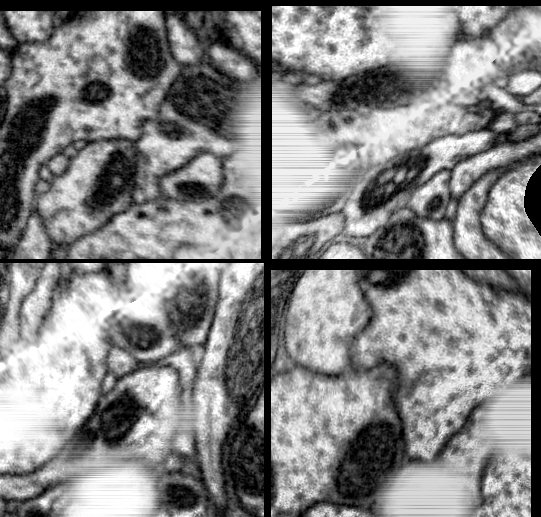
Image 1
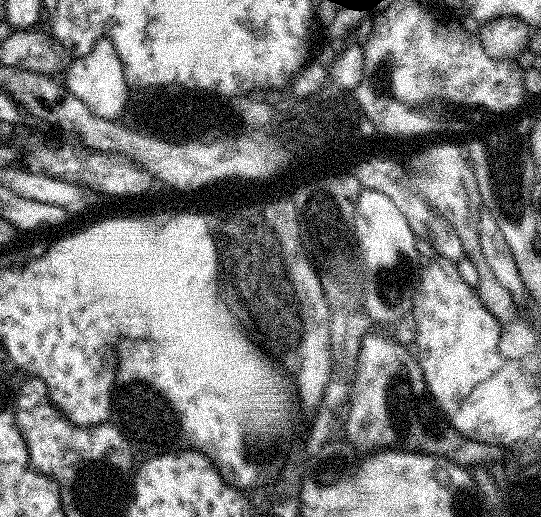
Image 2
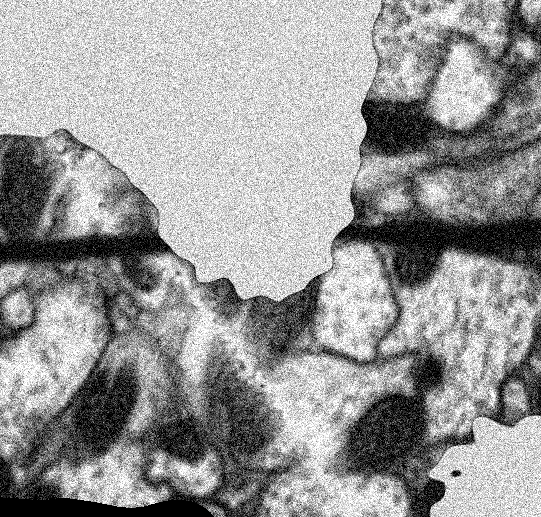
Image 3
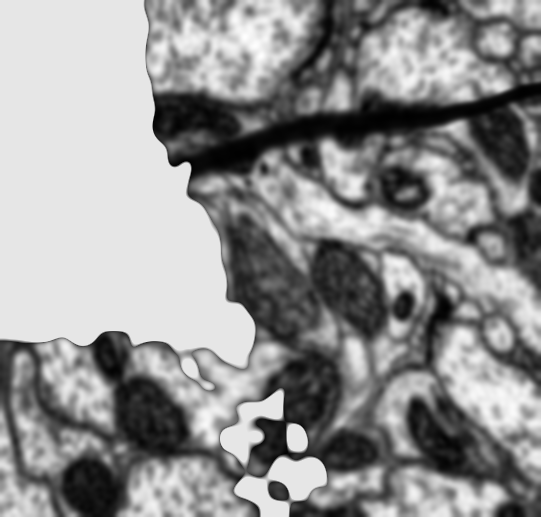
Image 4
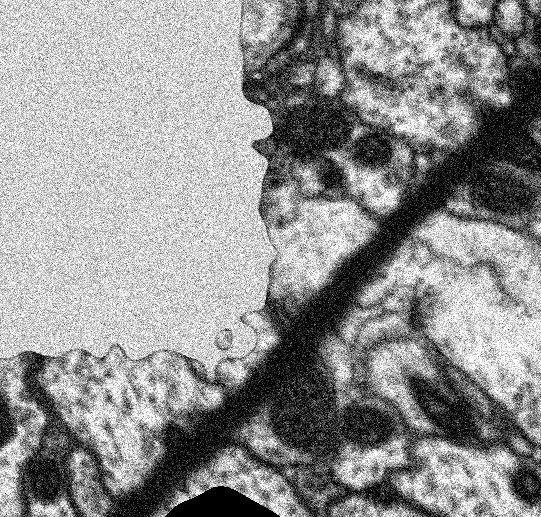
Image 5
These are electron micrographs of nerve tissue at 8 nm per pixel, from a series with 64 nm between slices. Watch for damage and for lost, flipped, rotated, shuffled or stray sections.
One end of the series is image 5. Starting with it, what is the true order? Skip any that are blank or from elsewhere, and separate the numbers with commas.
5, 4, 3, 2, 1

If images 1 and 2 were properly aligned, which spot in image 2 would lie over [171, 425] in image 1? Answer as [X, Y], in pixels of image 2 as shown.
[350, 395]

